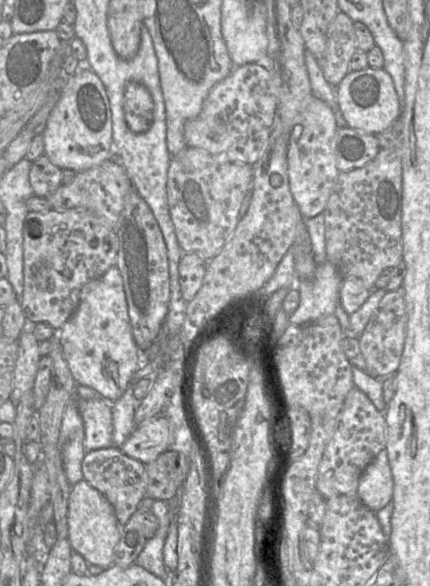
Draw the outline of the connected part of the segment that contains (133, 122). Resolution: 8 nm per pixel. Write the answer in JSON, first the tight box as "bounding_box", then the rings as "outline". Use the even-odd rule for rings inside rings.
{"bounding_box":[124,81,154,133],"outline":[[[130,81],[124,92],[125,120],[134,133],[144,133],[153,123],[154,103],[149,90],[142,83]]]}

